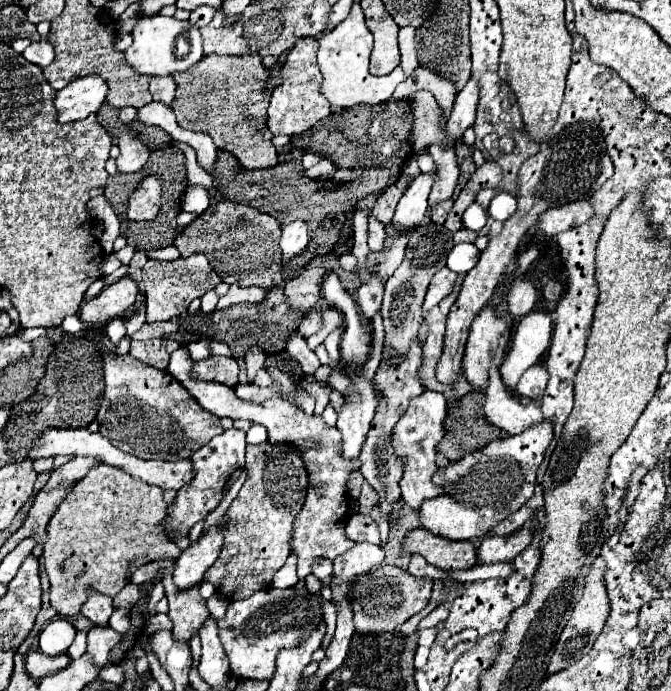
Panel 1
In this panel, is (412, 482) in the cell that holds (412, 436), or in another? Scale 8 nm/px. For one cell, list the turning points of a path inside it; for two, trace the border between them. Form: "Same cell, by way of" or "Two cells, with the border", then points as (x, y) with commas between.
Same cell, by way of (411, 459)

